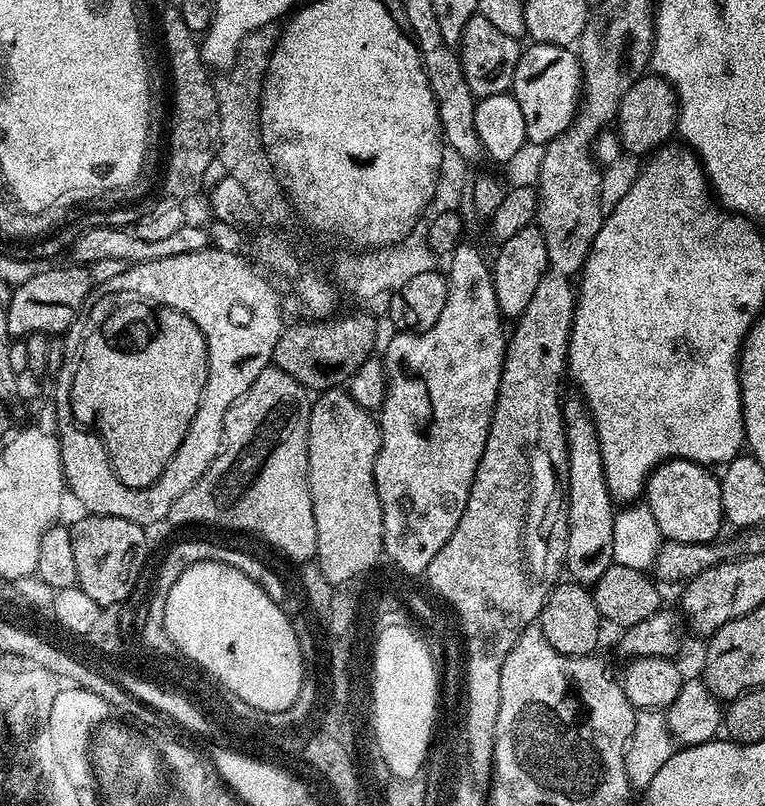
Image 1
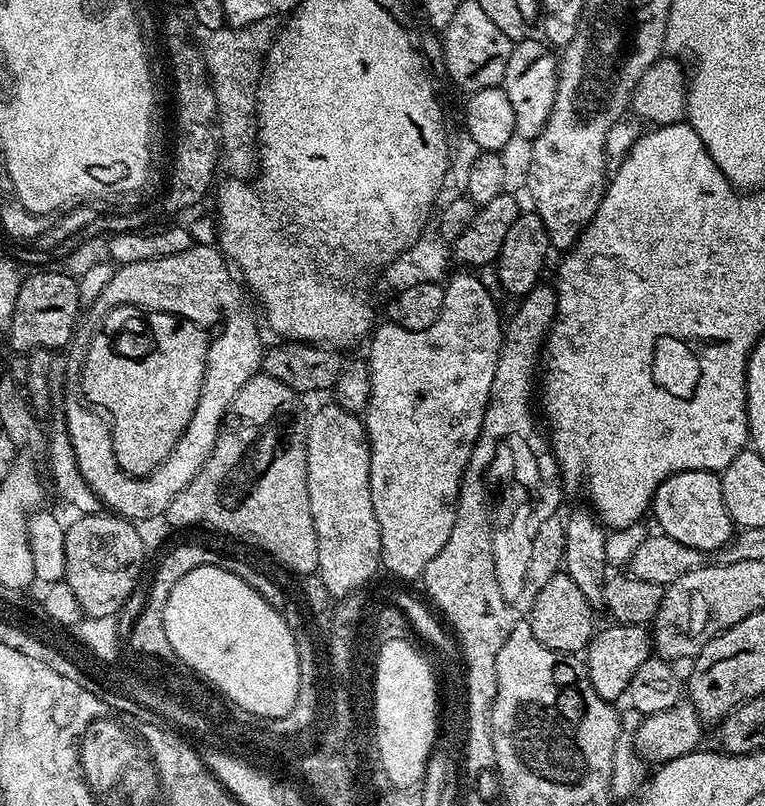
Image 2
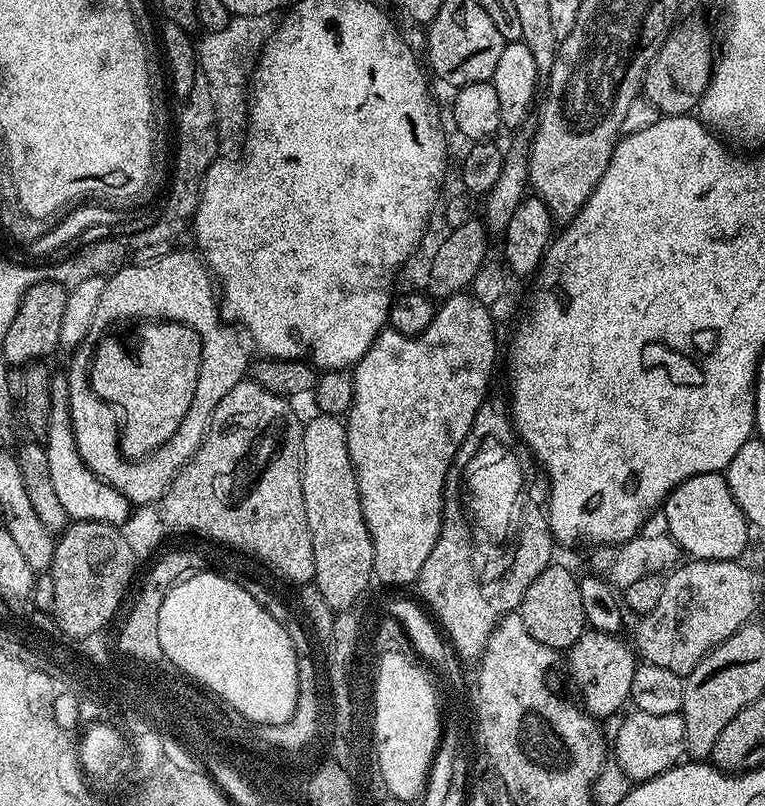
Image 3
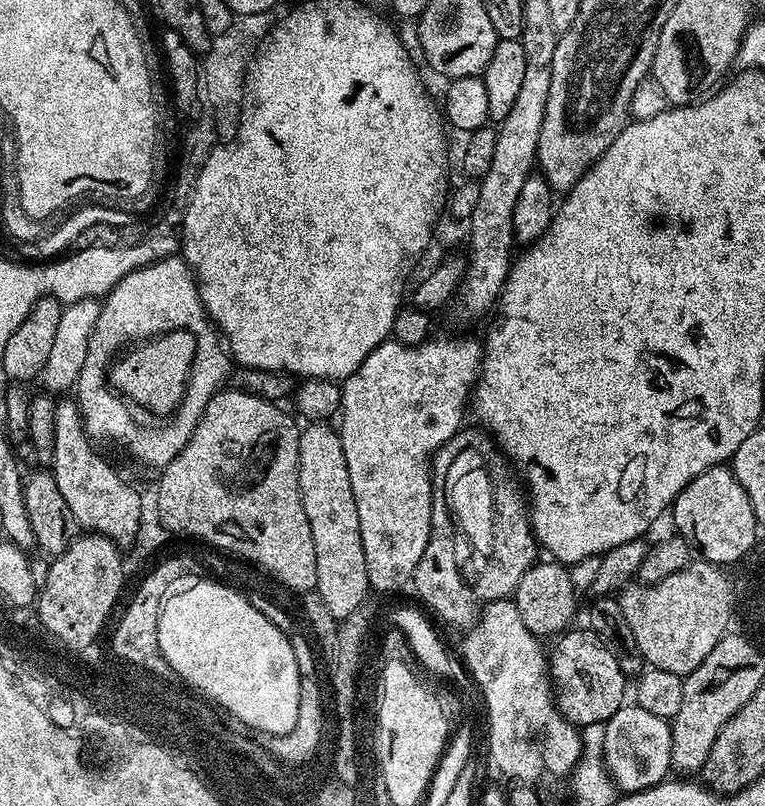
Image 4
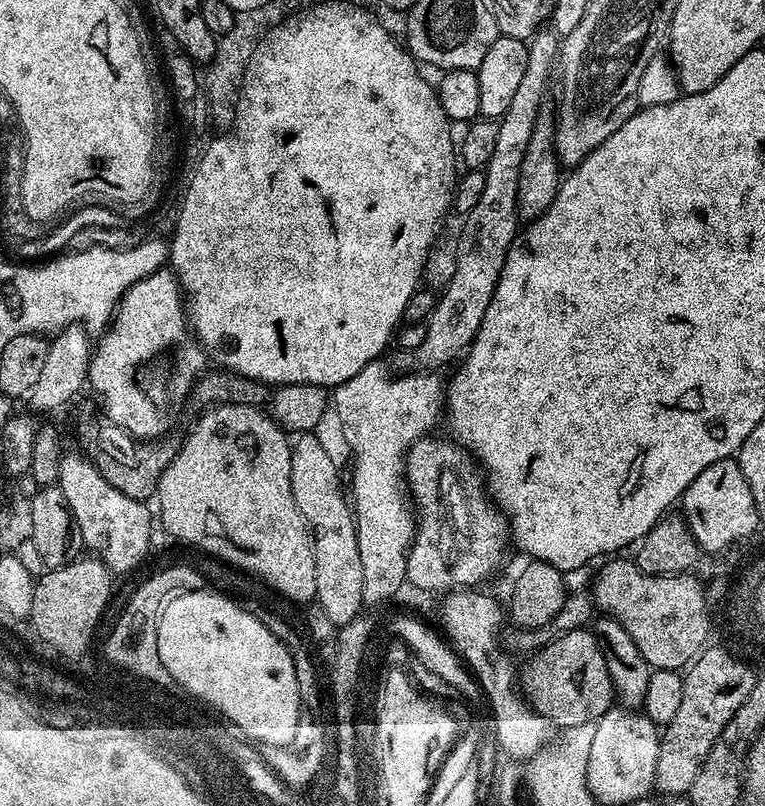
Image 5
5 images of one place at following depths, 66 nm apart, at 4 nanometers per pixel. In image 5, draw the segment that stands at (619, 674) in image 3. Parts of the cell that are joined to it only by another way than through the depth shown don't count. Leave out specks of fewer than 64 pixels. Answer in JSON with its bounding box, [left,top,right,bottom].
[522,627,613,729]

